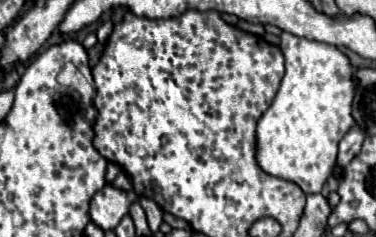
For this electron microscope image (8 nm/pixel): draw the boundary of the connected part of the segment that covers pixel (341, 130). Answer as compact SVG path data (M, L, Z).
M282 32L280 48L286 58L286 74L280 82L280 88L270 104L270 108L258 120L258 164L272 176L296 182L306 194L316 194L322 190L326 178L332 174L338 154L340 138L354 126L352 118L352 100L358 88L354 80L354 68L346 54L342 54L332 44L314 42L308 38Z

